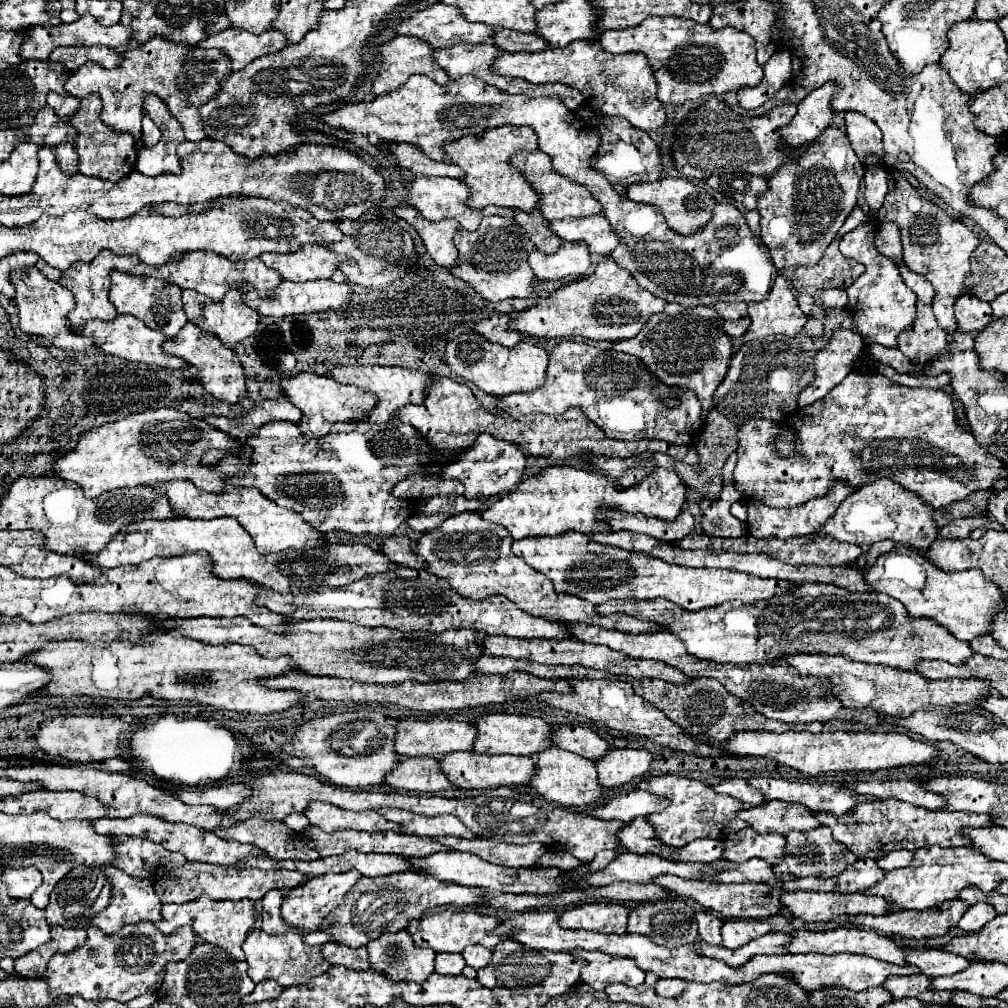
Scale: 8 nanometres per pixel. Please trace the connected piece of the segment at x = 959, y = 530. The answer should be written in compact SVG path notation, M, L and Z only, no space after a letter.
M976 516L976 518L962 518L962 520L952 520L950 524L940 528L940 536L942 538L968 538L968 534L976 528L992 528L992 530L1002 530L1002 526L994 520L994 518L986 518L986 516Z

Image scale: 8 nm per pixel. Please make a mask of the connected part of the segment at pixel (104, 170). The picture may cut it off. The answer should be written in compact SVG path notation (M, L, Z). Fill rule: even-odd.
M90 94L90 96L82 98L76 116L70 120L70 124L80 132L80 136L76 140L76 148L78 148L78 156L80 156L78 172L86 174L86 176L96 176L102 180L118 182L120 178L124 178L126 174L130 174L136 168L138 152L136 152L134 136L130 136L126 132L116 132L110 126L106 126L100 118L100 112L102 112L100 94Z

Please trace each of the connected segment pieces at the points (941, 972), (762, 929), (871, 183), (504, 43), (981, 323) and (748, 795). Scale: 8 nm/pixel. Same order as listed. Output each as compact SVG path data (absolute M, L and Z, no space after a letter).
M910 948L906 952L906 962L914 964L920 968L922 974L926 976L948 976L948 974L956 974L968 968L968 958L950 954L950 952L942 952L936 948L930 950L920 950L920 948Z
M726 920L722 926L722 946L726 948L738 948L744 946L746 942L768 934L772 930L772 926L766 920L760 922L750 922L750 920Z
M868 166L866 168L866 202L870 206L870 216L876 214L876 210L882 206L886 196L886 170L884 166Z
M498 30L494 34L494 44L506 52L542 52L550 48L540 34L518 34L516 30Z
M968 294L958 298L954 306L954 314L956 314L956 322L960 330L964 332L984 330L992 322L990 304L984 300L978 300L976 296L968 296Z
M740 778L724 780L718 786L714 786L714 790L720 794L728 794L748 806L760 806L764 802L764 794L760 790L754 790L754 786L750 786L748 780L740 780Z

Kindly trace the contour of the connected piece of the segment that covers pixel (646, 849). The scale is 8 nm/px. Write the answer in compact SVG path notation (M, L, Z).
M646 816L636 818L630 824L626 824L626 828L618 832L618 838L622 846L634 854L656 854L656 850L666 848L666 844L660 842L654 826L650 826Z

